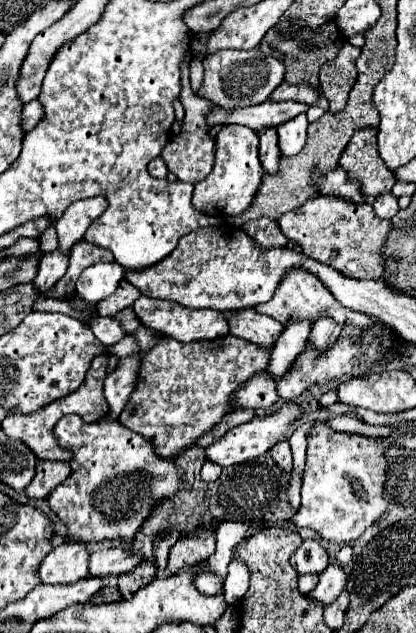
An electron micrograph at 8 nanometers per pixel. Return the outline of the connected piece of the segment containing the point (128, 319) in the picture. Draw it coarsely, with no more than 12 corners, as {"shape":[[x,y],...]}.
{"shape":[[121,310],[113,316],[125,334],[137,330],[139,322],[133,310]]}

